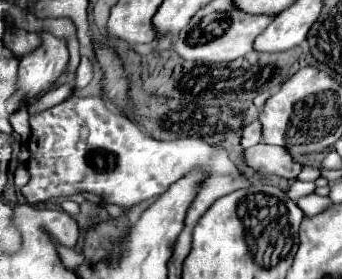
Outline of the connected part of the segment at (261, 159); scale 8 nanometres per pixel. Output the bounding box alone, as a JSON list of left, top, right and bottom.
[245,143,303,179]

